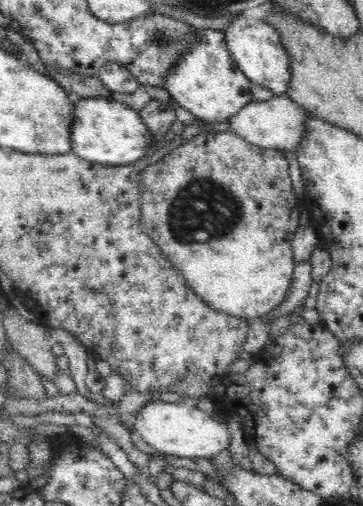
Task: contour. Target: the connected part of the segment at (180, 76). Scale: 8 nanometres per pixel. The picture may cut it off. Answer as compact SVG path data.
M213 29L196 30L195 41L187 46L187 49L180 54L175 65L169 70L165 81L162 84L173 100L183 109L188 110L202 121L206 122L227 122L244 106L254 102L252 98L252 82L238 68L236 61L230 54L223 31Z

